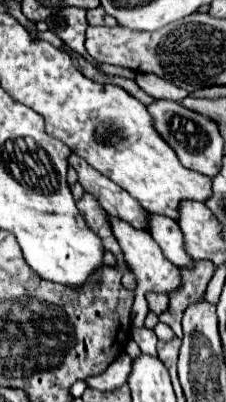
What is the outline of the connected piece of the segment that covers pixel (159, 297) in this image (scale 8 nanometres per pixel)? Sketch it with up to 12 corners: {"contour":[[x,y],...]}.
{"contour":[[165,294],[147,296],[149,310],[161,314],[167,308]]}

